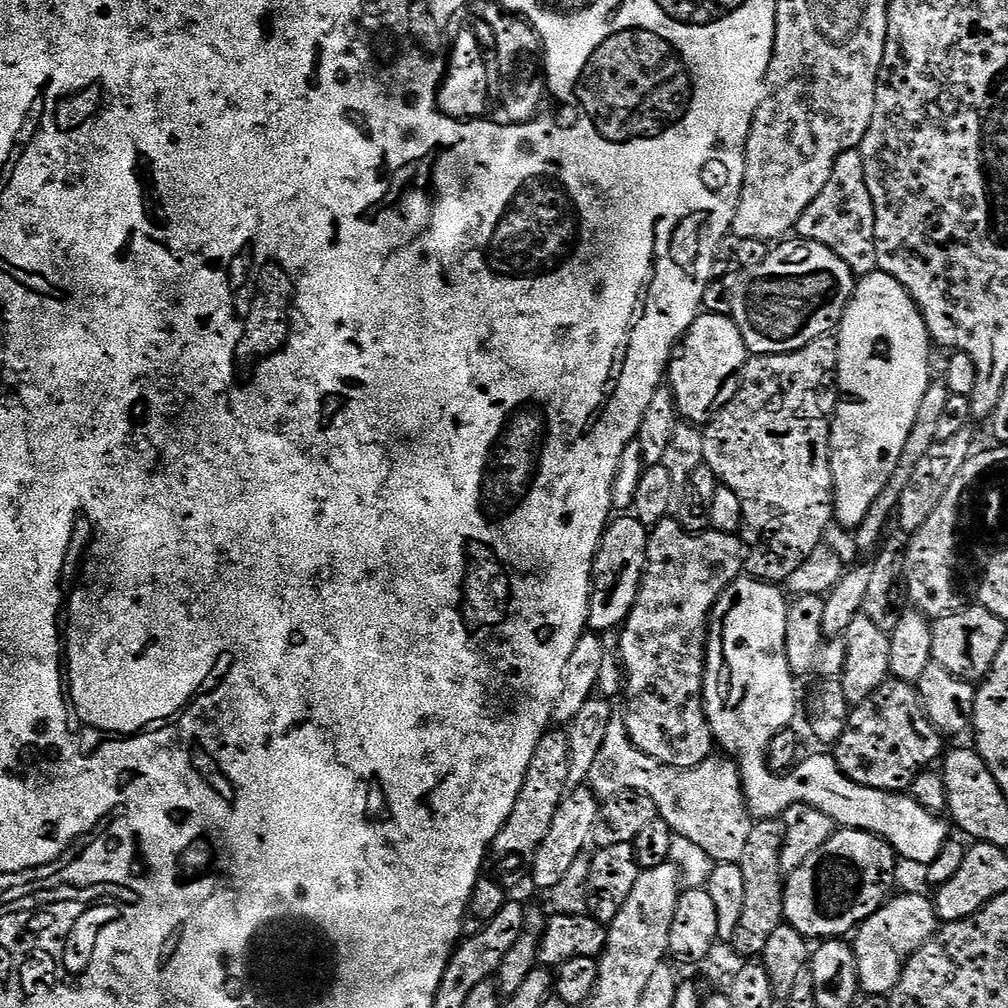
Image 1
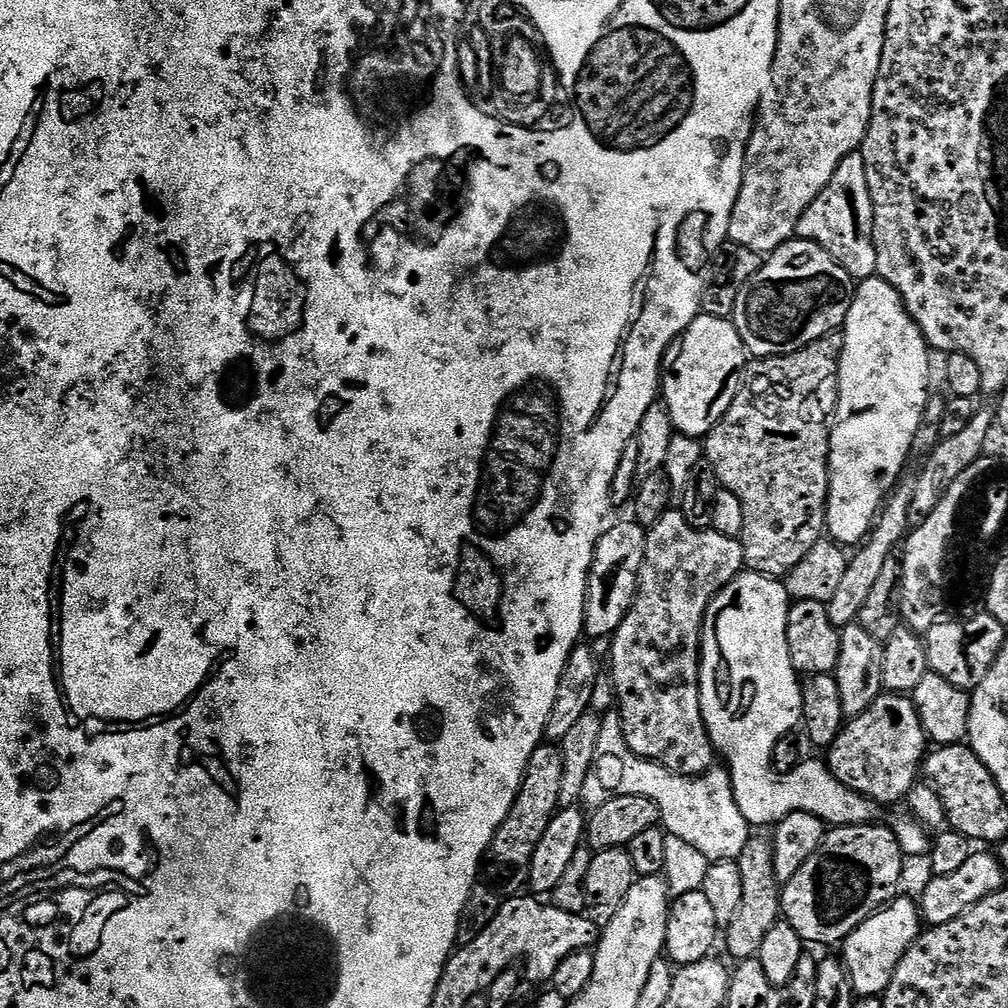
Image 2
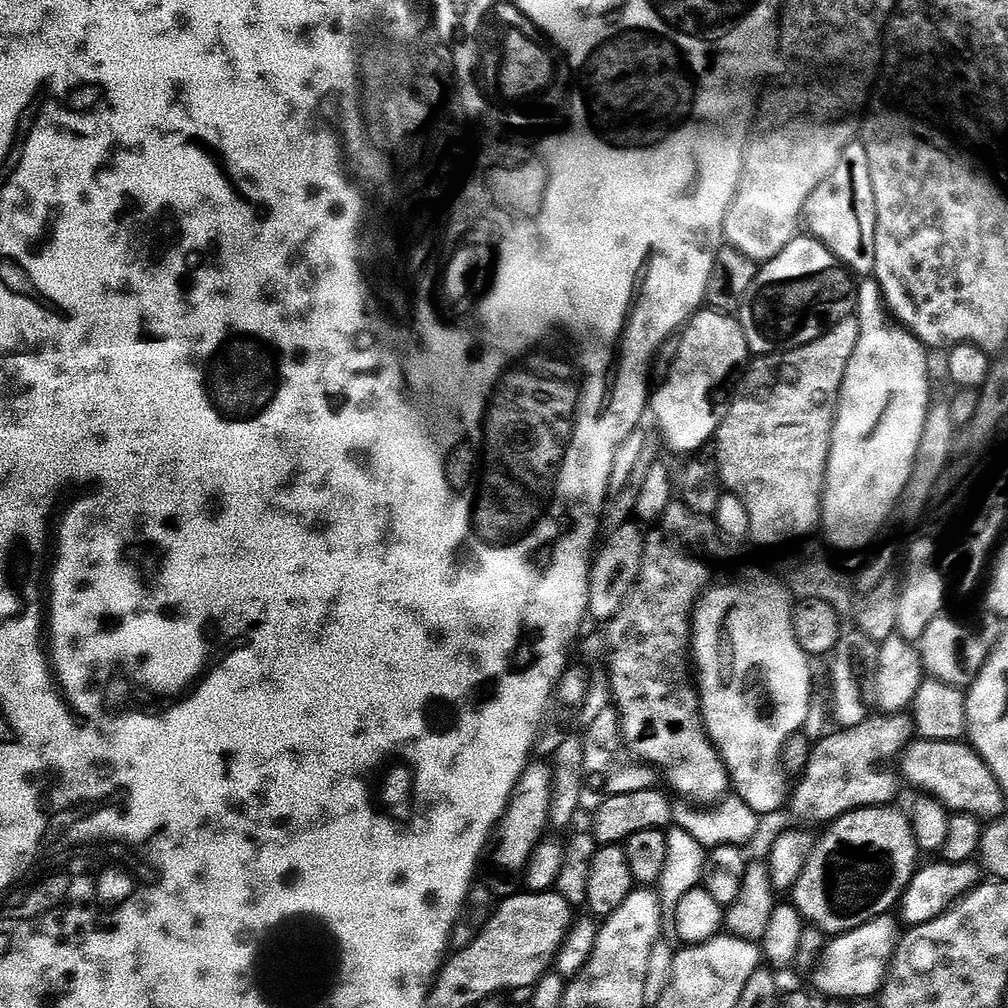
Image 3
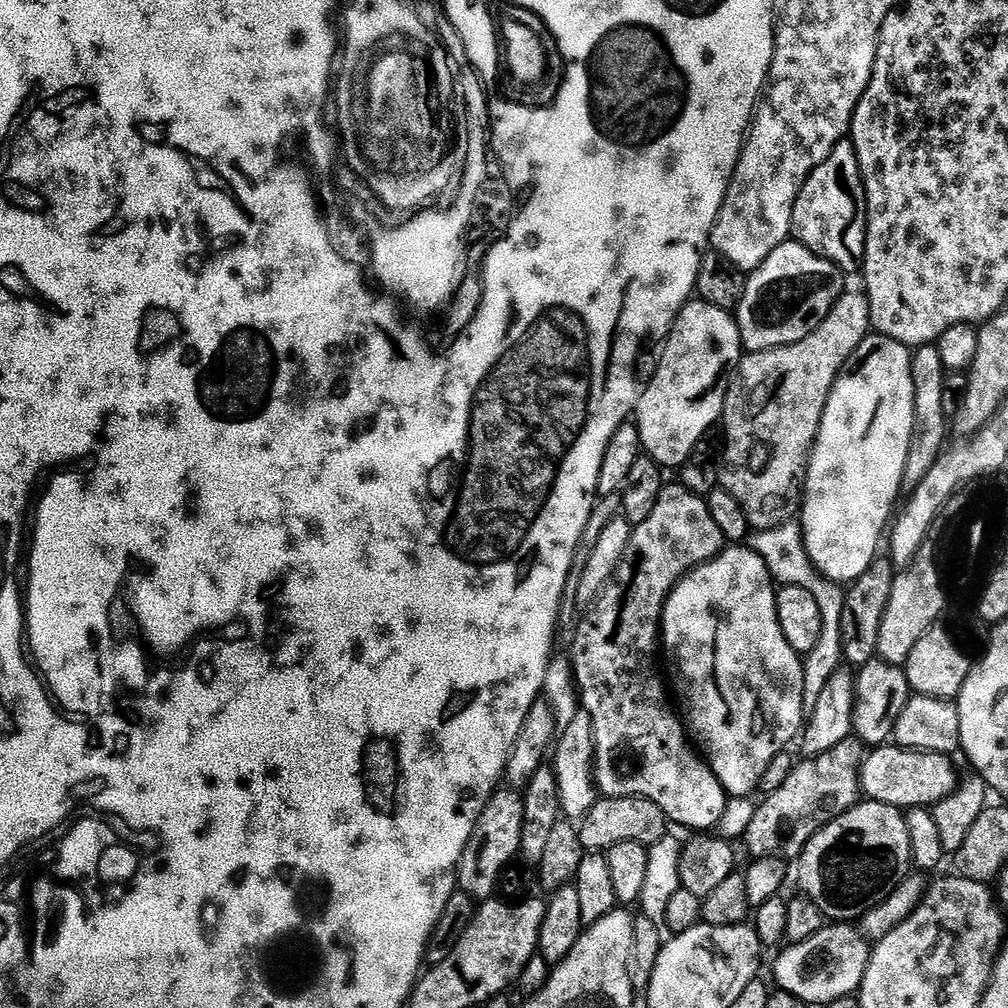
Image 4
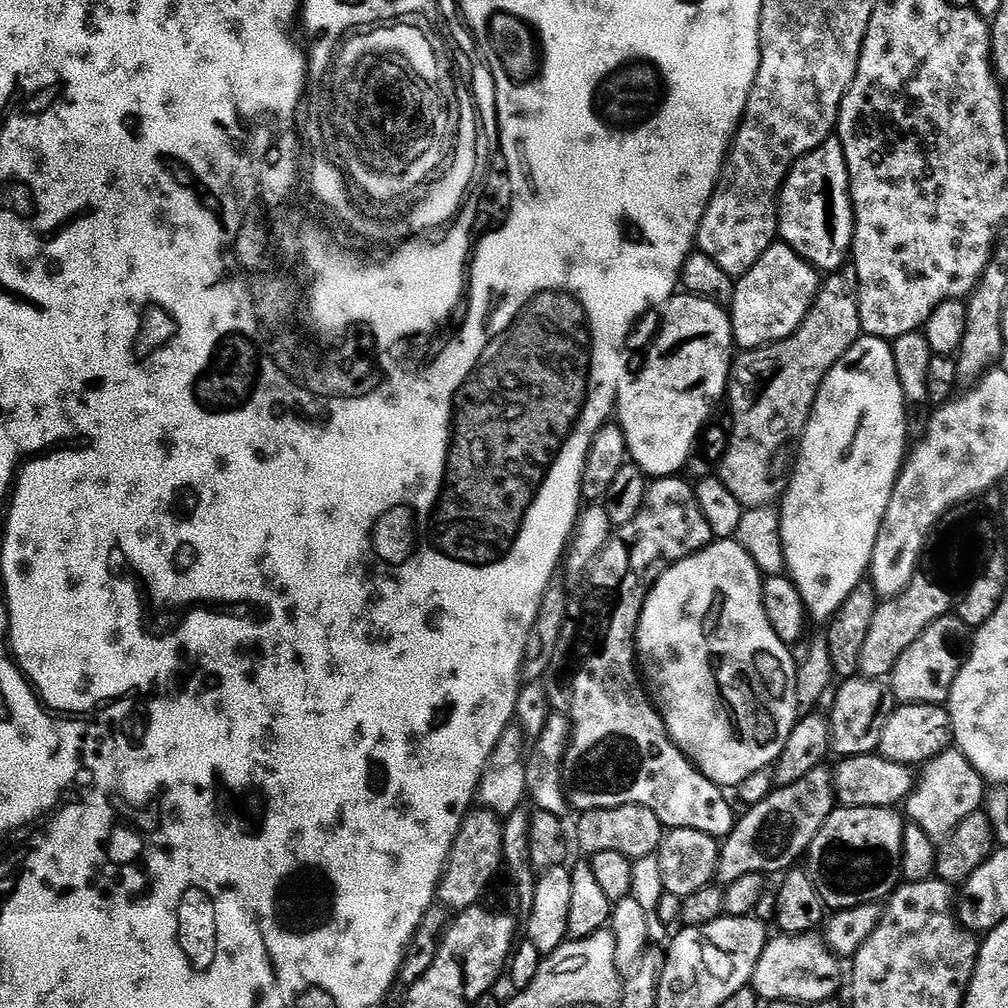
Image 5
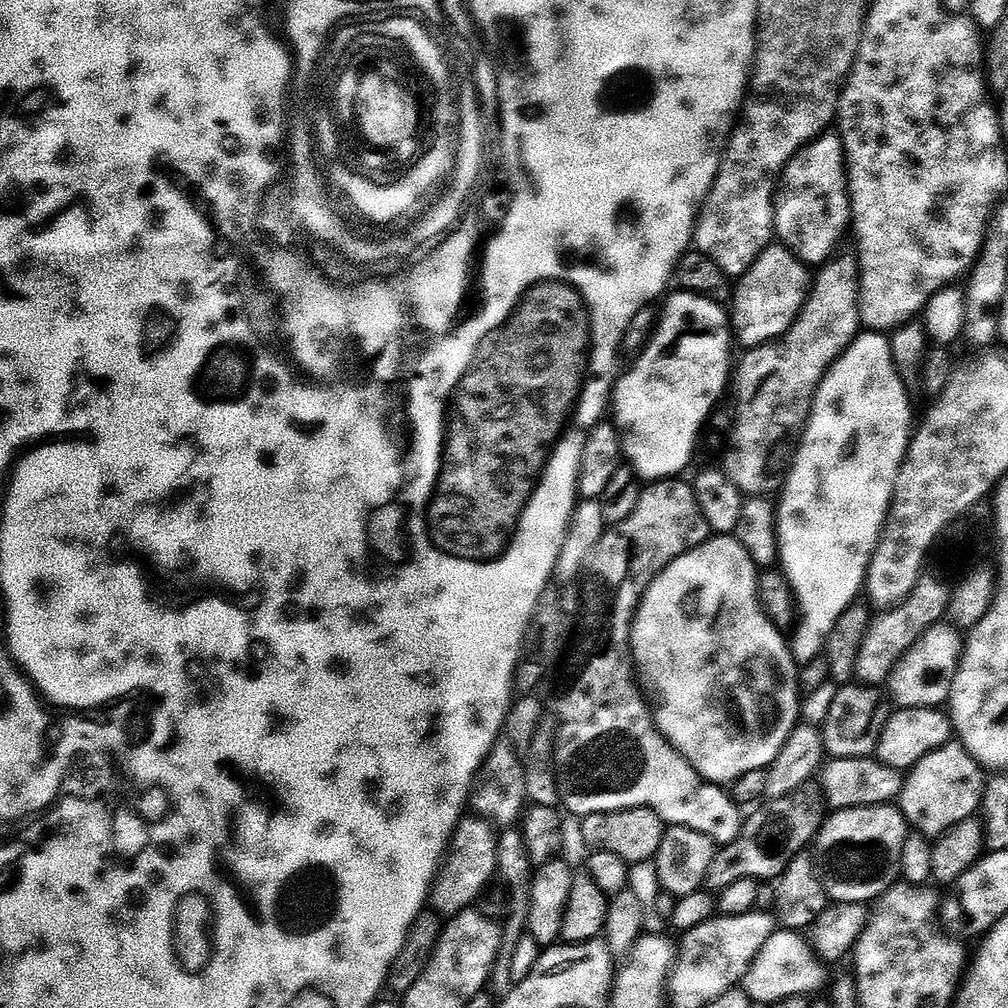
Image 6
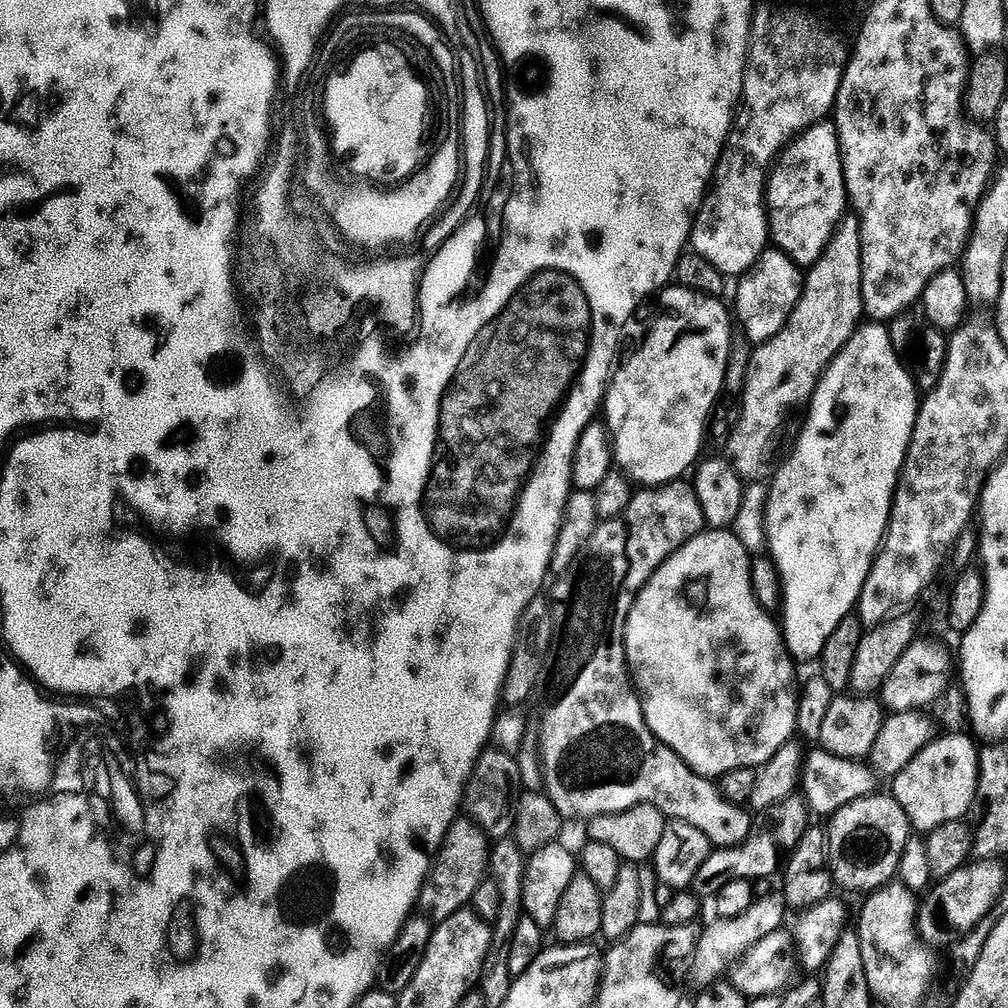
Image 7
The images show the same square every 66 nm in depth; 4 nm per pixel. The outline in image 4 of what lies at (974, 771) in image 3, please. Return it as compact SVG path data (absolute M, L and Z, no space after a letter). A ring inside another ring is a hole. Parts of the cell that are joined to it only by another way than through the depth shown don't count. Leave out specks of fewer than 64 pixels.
M895 746L877 747L870 756L865 755L860 765L860 790L868 800L877 800L880 804L889 804L901 810L935 806L952 795L958 787L956 768L943 752L911 752L908 748Z

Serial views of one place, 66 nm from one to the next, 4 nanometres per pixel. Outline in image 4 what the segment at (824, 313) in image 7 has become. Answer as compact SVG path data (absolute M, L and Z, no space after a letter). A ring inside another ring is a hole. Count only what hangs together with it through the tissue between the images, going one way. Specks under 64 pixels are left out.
M845 291L828 316L802 342L790 346L778 346L761 352L741 355L728 385L728 397L724 399L724 457L718 462L719 487L725 488L742 506L749 525L761 530L777 528L782 523L780 507L787 500L801 495L802 477L808 466L808 457L822 422L830 390L840 377L844 364L858 350L858 346L870 334L868 301L859 291Z

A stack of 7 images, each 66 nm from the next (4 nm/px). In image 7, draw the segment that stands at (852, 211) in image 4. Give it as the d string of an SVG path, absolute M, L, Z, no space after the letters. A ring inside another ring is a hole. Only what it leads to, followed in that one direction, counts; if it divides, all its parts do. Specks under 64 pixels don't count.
M793 140L767 173L766 207L771 243L802 270L818 262L849 204L840 144L799 144Z

